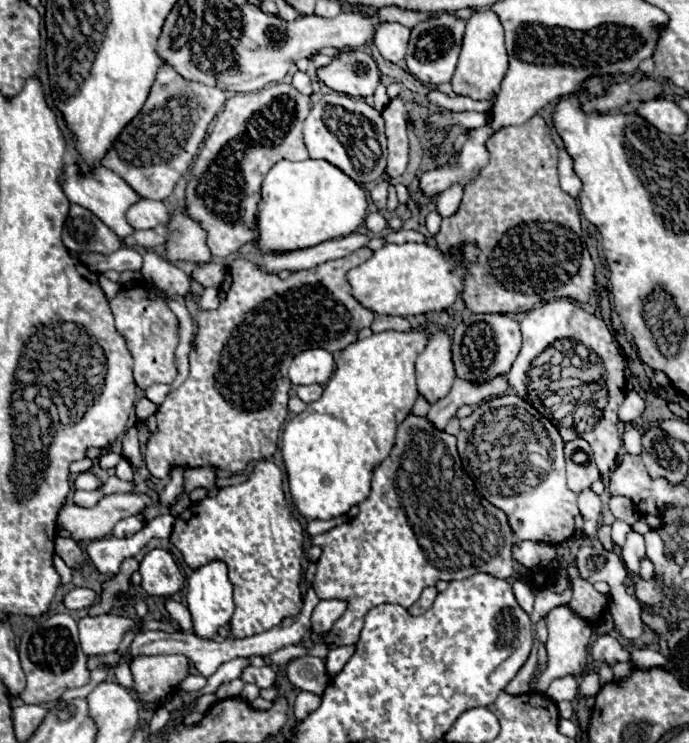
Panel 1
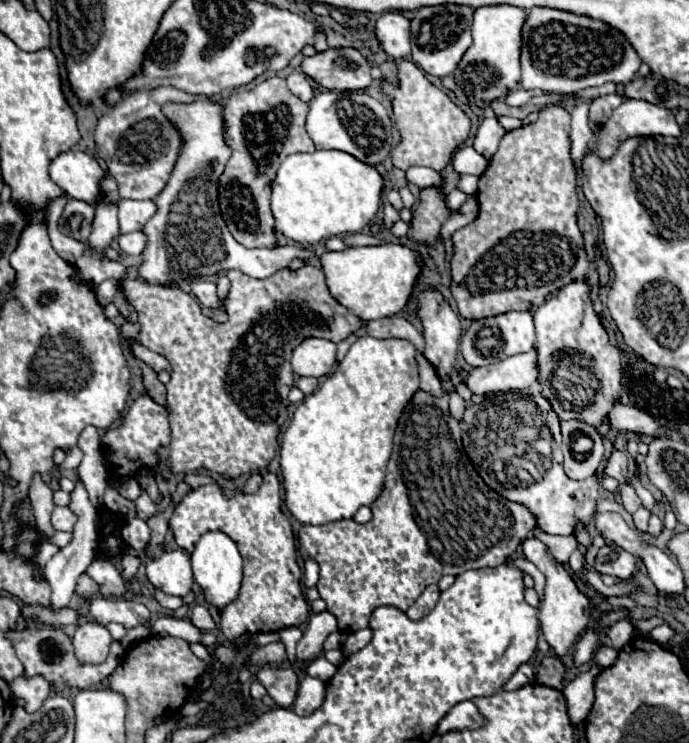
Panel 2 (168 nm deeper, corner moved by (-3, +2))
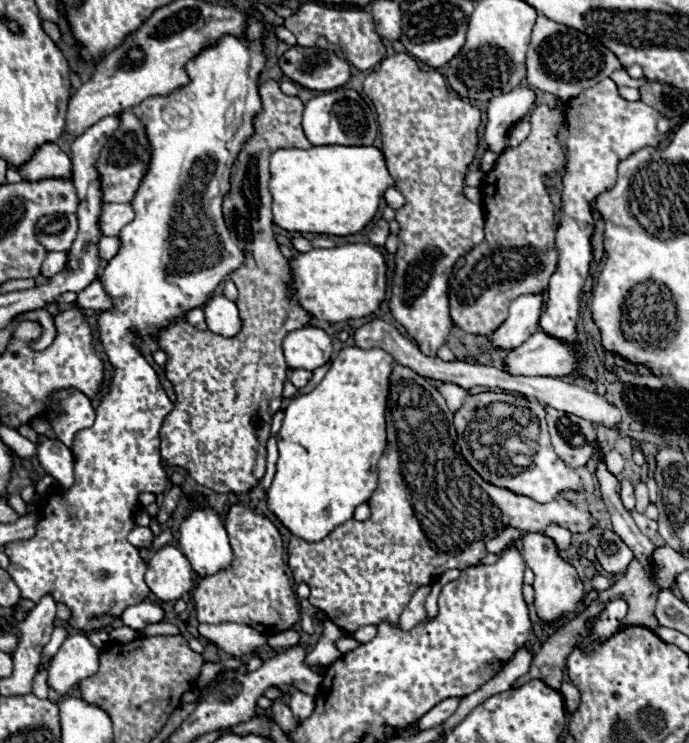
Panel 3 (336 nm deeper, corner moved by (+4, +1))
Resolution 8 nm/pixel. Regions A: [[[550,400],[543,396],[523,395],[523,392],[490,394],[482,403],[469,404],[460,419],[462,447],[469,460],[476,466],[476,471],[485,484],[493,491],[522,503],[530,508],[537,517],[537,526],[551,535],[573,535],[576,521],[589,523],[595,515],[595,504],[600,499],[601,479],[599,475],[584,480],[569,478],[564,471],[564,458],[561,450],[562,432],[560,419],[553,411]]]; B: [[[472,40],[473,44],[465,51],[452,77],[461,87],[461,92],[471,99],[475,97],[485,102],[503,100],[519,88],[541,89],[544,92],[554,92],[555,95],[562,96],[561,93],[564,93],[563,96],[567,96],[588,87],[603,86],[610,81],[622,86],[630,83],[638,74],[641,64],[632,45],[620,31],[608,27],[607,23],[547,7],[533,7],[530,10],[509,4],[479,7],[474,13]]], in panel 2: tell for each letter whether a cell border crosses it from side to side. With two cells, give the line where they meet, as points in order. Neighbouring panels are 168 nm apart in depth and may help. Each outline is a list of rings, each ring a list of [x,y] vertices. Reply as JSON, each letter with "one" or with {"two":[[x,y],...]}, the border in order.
{"A":"one","B":{"two":[[528,10],[521,29],[519,57],[521,69],[519,85],[521,87]]}}

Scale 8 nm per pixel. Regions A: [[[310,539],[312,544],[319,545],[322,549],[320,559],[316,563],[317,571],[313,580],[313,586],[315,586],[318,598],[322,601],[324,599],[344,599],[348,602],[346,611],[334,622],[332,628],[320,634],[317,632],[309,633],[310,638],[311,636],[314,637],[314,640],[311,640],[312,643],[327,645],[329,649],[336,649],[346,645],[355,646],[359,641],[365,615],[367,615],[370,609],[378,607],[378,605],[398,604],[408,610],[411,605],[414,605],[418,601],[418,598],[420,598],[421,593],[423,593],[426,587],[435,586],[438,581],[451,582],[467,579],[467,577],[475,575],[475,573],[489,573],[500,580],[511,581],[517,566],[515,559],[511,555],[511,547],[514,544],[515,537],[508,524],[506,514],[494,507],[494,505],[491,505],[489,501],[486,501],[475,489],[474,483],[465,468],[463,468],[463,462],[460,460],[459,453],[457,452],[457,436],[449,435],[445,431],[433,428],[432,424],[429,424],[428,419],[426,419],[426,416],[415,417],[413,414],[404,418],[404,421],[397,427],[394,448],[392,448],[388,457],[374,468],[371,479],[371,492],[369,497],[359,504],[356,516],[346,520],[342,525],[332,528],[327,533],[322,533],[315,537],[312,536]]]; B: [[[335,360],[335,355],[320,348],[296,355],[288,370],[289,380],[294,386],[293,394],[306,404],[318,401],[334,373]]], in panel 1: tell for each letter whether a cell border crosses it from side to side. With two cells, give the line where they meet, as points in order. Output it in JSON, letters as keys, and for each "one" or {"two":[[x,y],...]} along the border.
{"A":"one","B":{"two":[[323,386],[314,383],[301,384],[294,387]]}}

